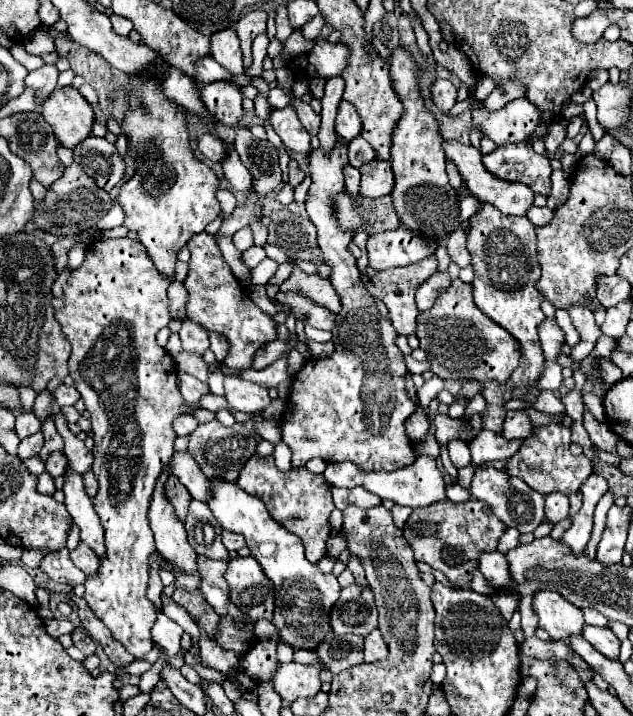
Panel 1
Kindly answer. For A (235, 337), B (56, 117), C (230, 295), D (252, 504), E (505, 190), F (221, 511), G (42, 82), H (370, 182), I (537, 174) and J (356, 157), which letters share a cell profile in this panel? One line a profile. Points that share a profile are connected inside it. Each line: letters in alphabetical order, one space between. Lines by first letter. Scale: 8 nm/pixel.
A C
B
D F
E
G
H
I
J

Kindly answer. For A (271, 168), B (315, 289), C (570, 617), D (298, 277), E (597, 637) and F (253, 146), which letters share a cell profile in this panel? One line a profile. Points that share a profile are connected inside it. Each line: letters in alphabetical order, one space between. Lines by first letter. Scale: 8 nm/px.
A F
B D
C
E

